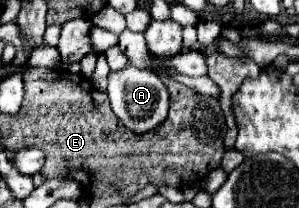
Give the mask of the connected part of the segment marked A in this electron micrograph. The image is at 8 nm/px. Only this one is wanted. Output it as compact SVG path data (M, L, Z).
M127 64L123 70L109 72L107 94L109 94L111 108L117 114L117 118L123 122L123 126L127 126L133 132L147 132L147 130L159 126L167 118L169 94L155 72L139 70L131 64Z

